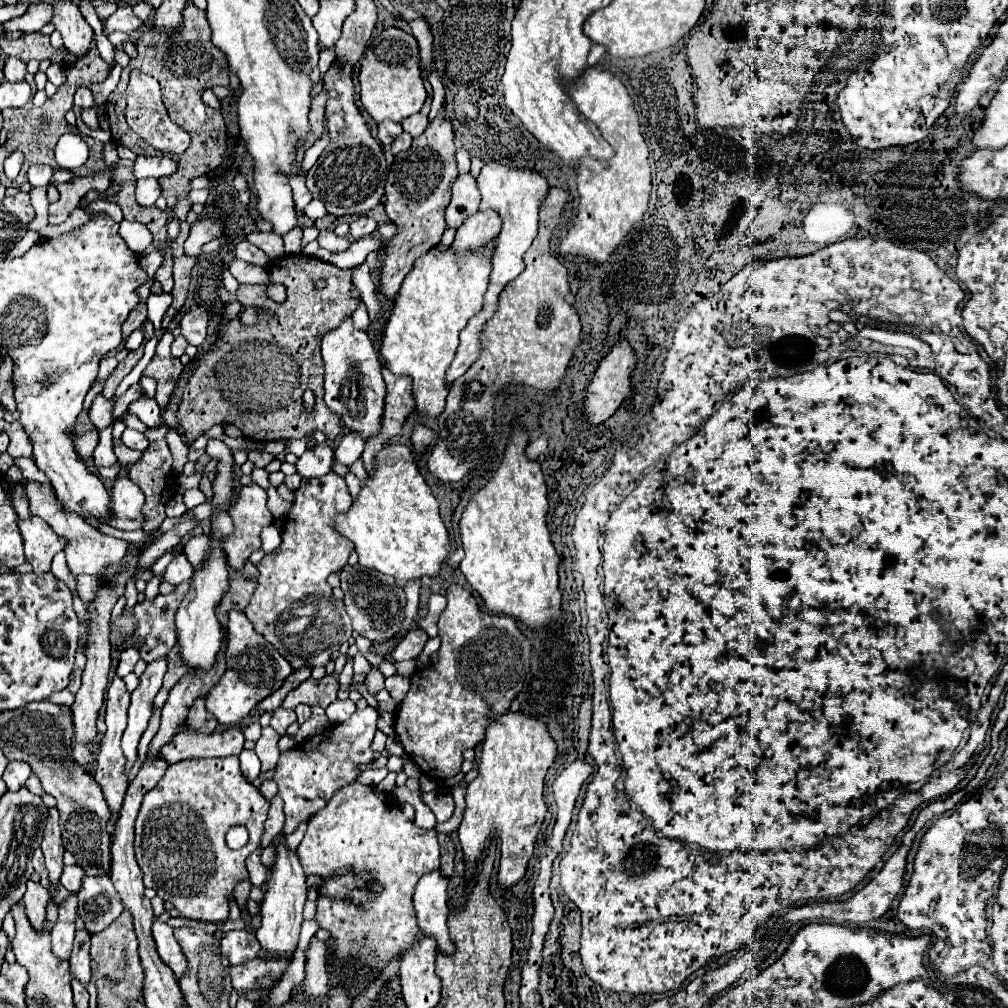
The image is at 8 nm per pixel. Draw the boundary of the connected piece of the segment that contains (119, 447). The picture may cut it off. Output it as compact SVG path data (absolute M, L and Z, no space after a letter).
M115 444L115 454L117 454L117 458L119 458L119 464L123 466L123 468L129 468L129 464L135 464L135 460L139 460L139 456L141 456L141 452L139 450L131 450L131 448L127 448L125 444Z

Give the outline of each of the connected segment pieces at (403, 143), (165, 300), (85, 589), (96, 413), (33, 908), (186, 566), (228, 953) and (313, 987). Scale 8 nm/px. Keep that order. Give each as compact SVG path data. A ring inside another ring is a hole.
M403 132L399 138L395 138L395 140L393 140L393 144L391 144L391 152L393 152L393 156L397 156L399 152L407 150L409 146L411 146L411 136Z
M171 292L169 294L159 294L159 296L149 296L147 298L147 308L149 308L149 320L153 324L157 324L157 328L161 328L161 320L163 314L167 312L167 308L171 306Z
M79 576L77 590L79 590L79 598L83 602L91 602L95 598L95 592L99 592L99 578L97 576Z
M97 394L89 408L89 420L97 432L109 428L113 424L113 402L105 400L101 394Z
M29 880L23 902L25 902L25 908L27 908L27 916L31 920L31 926L41 928L43 922L45 922L45 908L47 908L47 902L49 902L47 888L43 888L39 882Z
M179 554L179 556L173 558L173 562L167 566L163 580L169 582L169 584L173 584L173 586L179 586L181 582L189 580L191 574L193 574L193 566L191 566L191 562L187 560L185 554Z
M231 930L221 942L221 954L231 964L245 964L249 960L255 960L259 956L259 950L259 940L255 940L255 934L251 934L251 930Z
M317 938L311 940L309 948L307 948L307 964L305 964L305 992L309 996L311 1002L319 1004L325 994L327 994L327 980L329 980L329 974L327 974L327 944L325 942L319 942Z

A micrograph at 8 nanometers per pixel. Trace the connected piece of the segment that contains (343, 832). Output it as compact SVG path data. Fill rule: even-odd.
M357 782L349 784L341 788L329 800L329 804L309 820L305 838L297 848L303 870L307 874L319 874L323 878L317 896L315 922L319 924L319 928L331 932L329 942L333 948L333 968L351 974L353 978L361 976L363 980L371 980L371 976L391 964L393 958L401 960L403 954L417 942L419 926L413 910L415 884L419 882L419 876L439 868L439 832L423 830L415 822L407 820L399 804L395 802L397 800L391 794L375 790L375 786L363 786ZM343 868L347 868L347 874L333 874ZM363 872L371 876L359 878L359 874ZM373 886L381 886L381 892L373 892Z

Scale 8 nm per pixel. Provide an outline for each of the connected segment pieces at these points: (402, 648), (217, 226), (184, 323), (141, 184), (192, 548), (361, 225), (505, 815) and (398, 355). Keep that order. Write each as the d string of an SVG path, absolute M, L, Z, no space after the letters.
M411 630L395 648L395 652L391 654L393 660L417 660L419 654L423 652L425 644L427 644L429 636L425 630Z
M203 218L199 222L195 222L191 226L189 238L185 242L185 254L187 256L197 256L197 252L201 250L201 246L209 240L219 238L223 232L223 222L221 220L213 220L213 218Z
M203 306L195 308L195 310L189 310L183 318L181 318L181 334L187 338L189 344L193 346L201 346L203 340L205 340L205 334L207 334L207 310Z
M143 178L137 182L135 196L141 206L153 206L155 200L161 196L161 186L155 178Z
M201 534L201 536L193 536L187 544L185 544L185 554L189 556L189 558L193 558L195 560L195 564L199 564L199 562L203 562L203 556L205 556L205 548L209 546L209 544L205 544L205 534Z
M357 216L351 224L349 224L349 238L357 240L357 238L363 238L363 236L369 236L377 230L377 222L369 216Z
M507 712L487 726L483 752L479 760L479 776L467 784L467 808L459 826L459 840L465 854L465 878L475 876L479 858L487 844L495 838L501 848L499 888L515 886L527 870L533 854L537 832L543 824L547 806L543 800L545 774L553 764L557 746L543 722L521 712Z
M493 242L487 244L481 252L475 252L475 254L463 256L463 258L455 258L449 248L445 252L439 252L433 248L415 260L413 270L405 276L405 280L395 296L395 308L385 326L379 354L383 356L387 368L395 376L411 376L413 378L415 410L421 416L437 418L445 408L445 398L451 388L451 384L445 378L447 368L451 366L451 360L455 358L455 352L459 348L459 332L467 326L469 318L477 316L483 308L483 296L487 292L489 272L491 272L491 248L493 248Z

